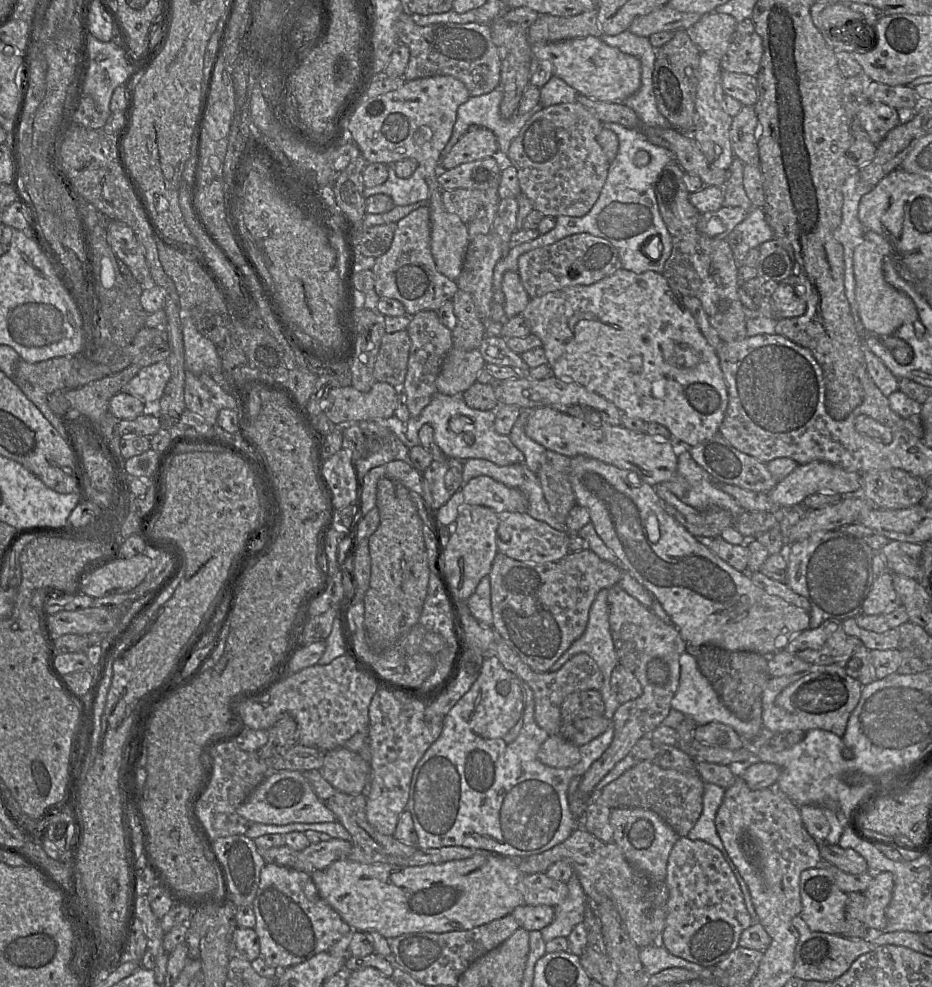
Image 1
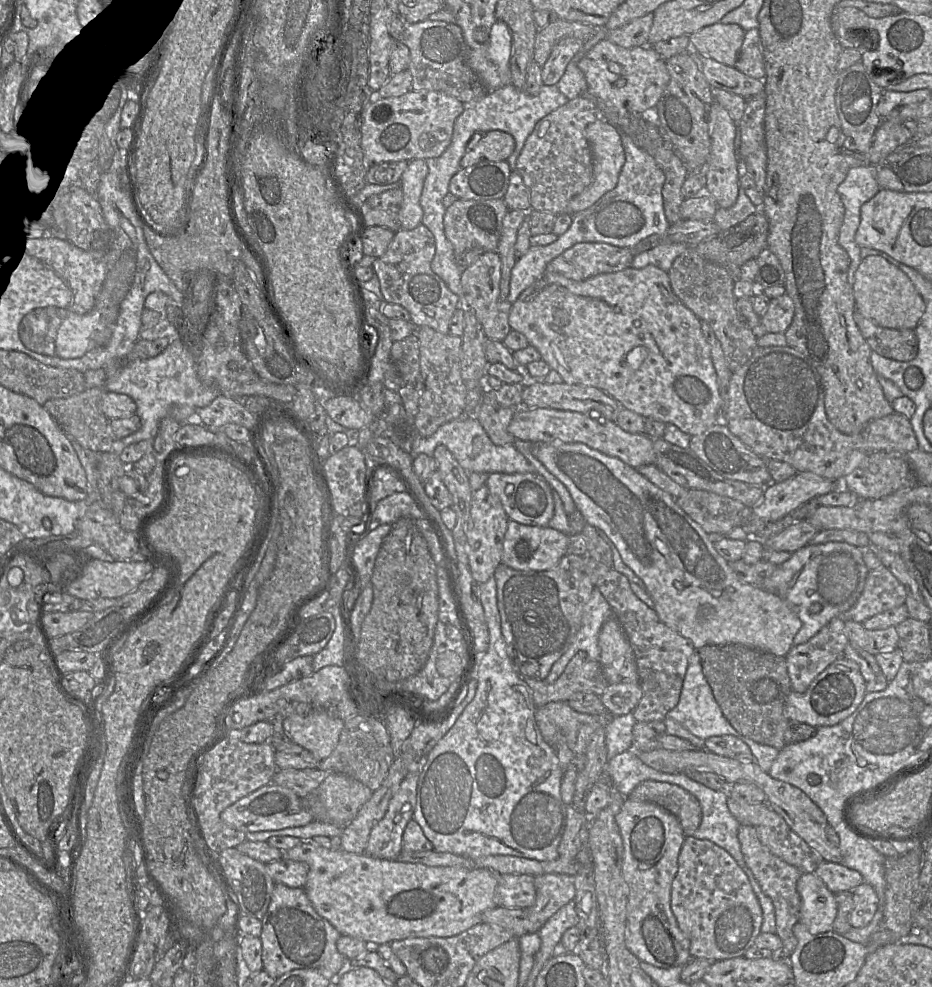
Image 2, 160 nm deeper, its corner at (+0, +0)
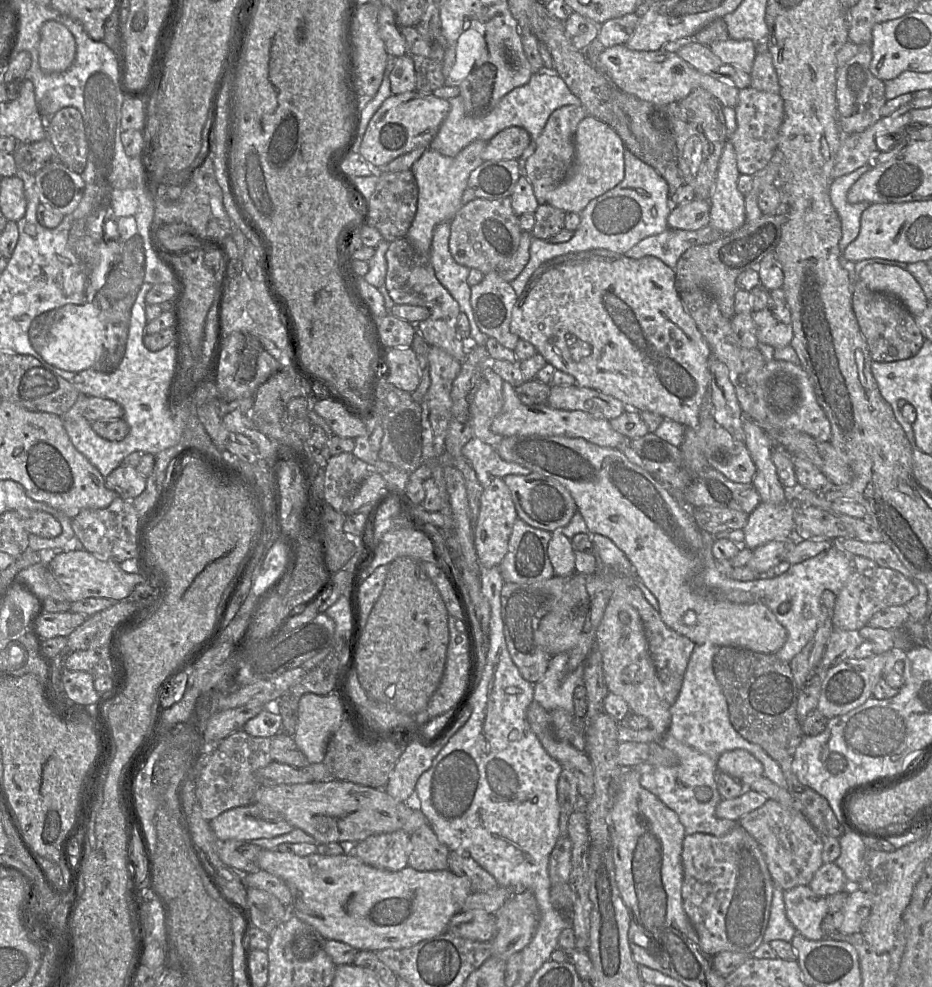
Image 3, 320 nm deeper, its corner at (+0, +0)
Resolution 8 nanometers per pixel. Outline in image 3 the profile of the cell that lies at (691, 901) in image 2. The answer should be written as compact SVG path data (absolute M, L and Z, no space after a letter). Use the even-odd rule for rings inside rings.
M741 826L715 837L686 835L682 848L683 909L709 956L723 951L751 955L762 943L775 884L755 839Z

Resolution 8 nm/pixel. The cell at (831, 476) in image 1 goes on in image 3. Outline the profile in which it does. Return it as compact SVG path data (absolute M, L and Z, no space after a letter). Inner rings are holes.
M791 501L782 505L761 502L749 514L743 528L744 546L752 550L774 540L793 540L796 503Z

